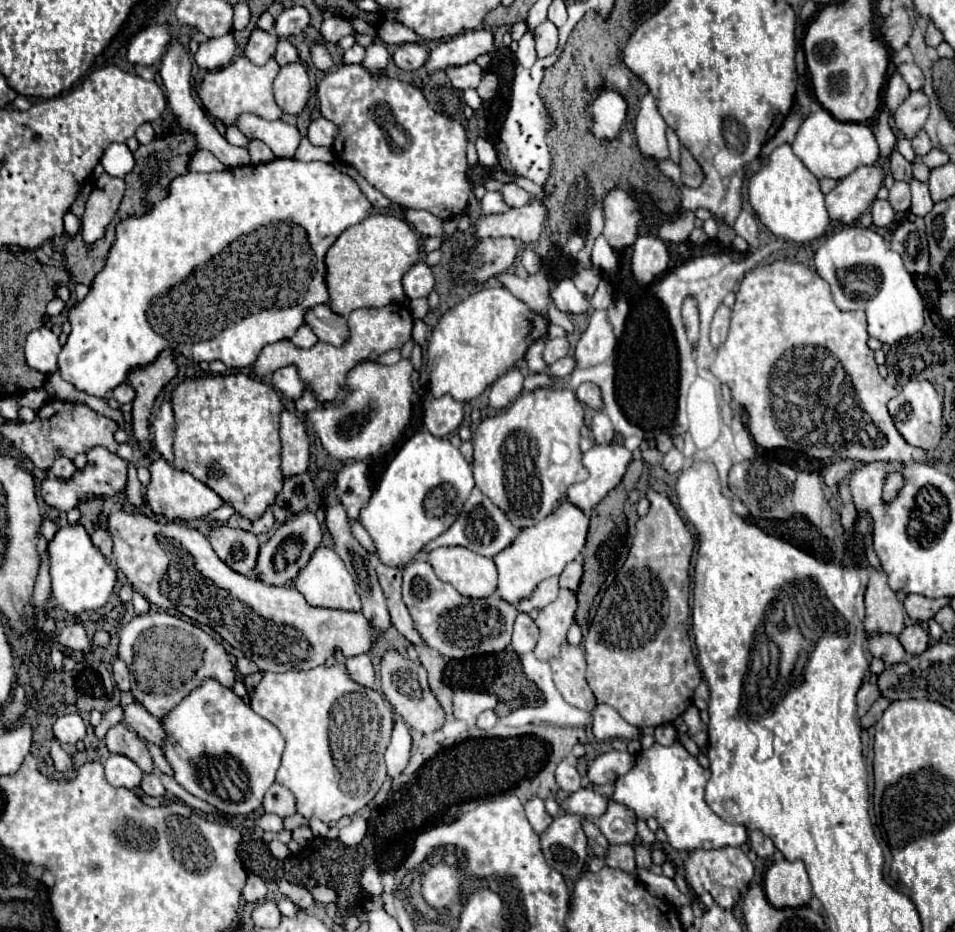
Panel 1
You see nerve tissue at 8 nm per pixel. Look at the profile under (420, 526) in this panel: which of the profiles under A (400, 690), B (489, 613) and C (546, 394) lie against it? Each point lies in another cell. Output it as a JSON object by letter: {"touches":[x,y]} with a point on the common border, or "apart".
{"A":"apart","B":{"touches":[411,561]},"C":{"touches":[473,476]}}

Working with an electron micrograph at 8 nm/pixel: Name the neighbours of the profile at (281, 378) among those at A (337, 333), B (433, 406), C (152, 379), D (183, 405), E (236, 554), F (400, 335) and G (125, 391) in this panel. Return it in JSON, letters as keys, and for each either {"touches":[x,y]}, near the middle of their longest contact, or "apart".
{"A":"apart","B":"apart","C":"apart","D":{"touches":[277,391]},"E":"apart","F":{"touches":[298,372]},"G":"apart"}

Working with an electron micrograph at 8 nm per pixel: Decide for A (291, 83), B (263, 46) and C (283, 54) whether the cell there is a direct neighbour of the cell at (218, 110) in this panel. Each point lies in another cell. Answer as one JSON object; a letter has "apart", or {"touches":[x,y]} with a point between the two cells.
{"A":{"touches":[273,92]},"B":{"touches":[255,63]},"C":{"touches":[276,61]}}

